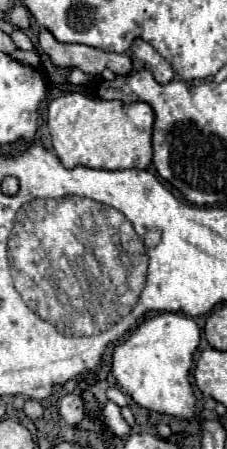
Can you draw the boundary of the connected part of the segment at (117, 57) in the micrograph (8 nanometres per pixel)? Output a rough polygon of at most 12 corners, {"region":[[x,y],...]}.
{"region":[[49,30],[39,46],[61,68],[115,74],[133,70],[127,54],[63,44]]}

